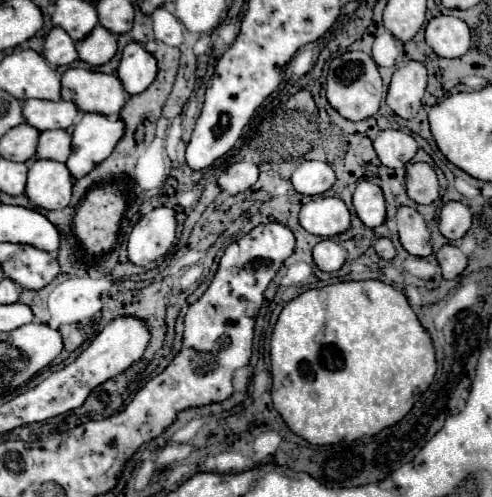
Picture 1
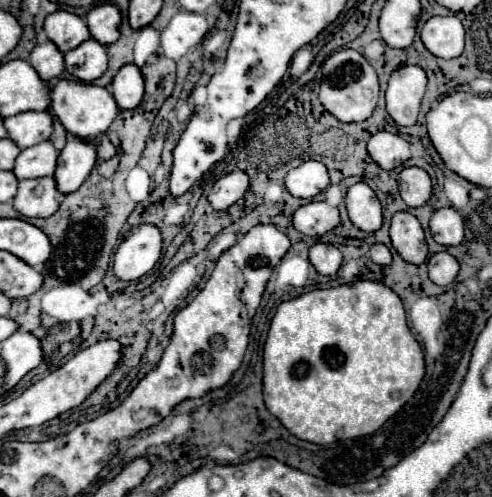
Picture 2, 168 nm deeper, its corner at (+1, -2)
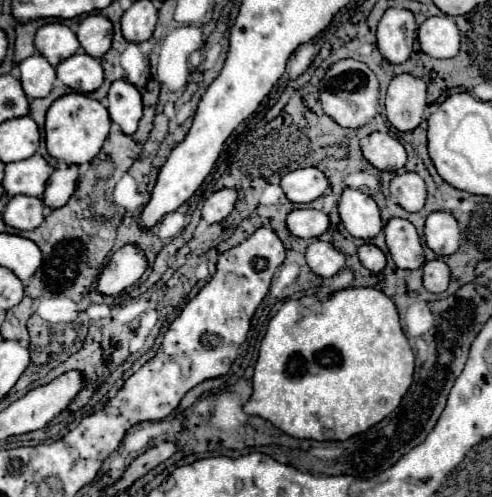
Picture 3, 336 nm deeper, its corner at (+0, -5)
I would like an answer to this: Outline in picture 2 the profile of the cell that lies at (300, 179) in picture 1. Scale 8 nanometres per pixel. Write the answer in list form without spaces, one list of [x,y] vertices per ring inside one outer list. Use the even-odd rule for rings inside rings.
[[[317,160],[303,162],[301,166],[289,170],[285,186],[295,198],[313,198],[329,186],[329,172]]]

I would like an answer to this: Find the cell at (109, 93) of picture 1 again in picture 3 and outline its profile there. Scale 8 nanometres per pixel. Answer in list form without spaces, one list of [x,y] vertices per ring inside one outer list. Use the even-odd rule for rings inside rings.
[[[74,91],[66,93],[58,97],[46,113],[44,131],[46,131],[48,153],[54,159],[62,159],[66,163],[76,163],[76,165],[90,163],[102,149],[102,143],[110,131],[110,125],[112,125],[110,113],[100,101],[90,99],[84,93],[74,93]]]

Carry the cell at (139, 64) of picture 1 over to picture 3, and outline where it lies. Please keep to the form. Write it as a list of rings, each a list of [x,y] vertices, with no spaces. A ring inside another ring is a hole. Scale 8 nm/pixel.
[[[118,79],[108,91],[108,111],[110,119],[122,127],[126,133],[134,133],[142,117],[142,97],[138,89],[126,81]]]

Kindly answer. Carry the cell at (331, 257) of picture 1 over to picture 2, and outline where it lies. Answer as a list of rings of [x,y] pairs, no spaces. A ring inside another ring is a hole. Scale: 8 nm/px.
[[[317,242],[315,246],[311,246],[309,250],[309,260],[311,264],[315,266],[315,270],[319,274],[327,274],[327,276],[335,276],[339,266],[341,266],[341,252],[331,246],[331,244],[323,244],[323,242]]]

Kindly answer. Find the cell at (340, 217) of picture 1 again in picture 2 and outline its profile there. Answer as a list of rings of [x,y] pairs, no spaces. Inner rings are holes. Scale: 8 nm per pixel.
[[[309,202],[295,210],[293,226],[307,236],[323,236],[339,224],[339,210],[327,202]]]

